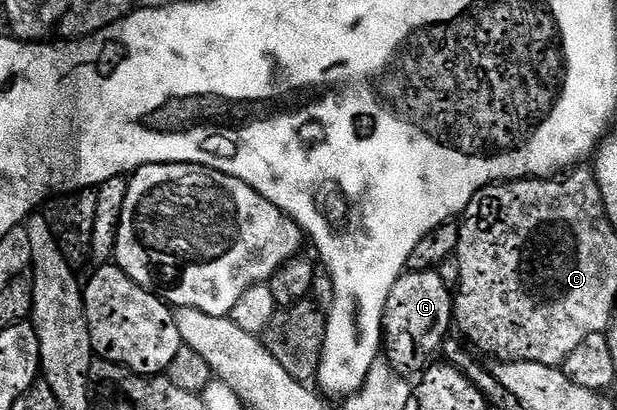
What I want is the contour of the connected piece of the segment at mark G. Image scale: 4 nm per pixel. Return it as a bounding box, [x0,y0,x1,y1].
[382,269,454,373]

